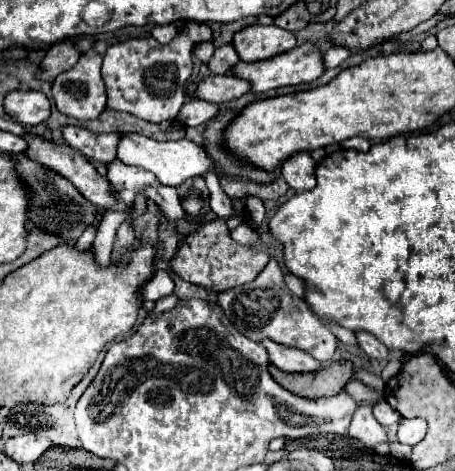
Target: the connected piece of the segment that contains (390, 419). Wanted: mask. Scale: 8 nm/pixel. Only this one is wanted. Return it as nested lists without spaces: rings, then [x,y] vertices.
[[[387,401],[377,403],[377,405],[375,405],[373,415],[375,415],[375,419],[377,419],[379,423],[383,423],[383,425],[389,425],[389,423],[399,423],[399,421],[401,421],[401,415],[399,415],[399,413],[397,413],[391,405],[387,405]]]

